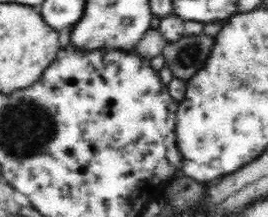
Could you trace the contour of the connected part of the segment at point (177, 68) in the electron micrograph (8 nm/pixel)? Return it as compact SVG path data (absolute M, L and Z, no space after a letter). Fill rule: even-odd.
M204 32L169 42L163 51L165 67L172 70L174 78L189 80L207 62L213 45L214 38Z

